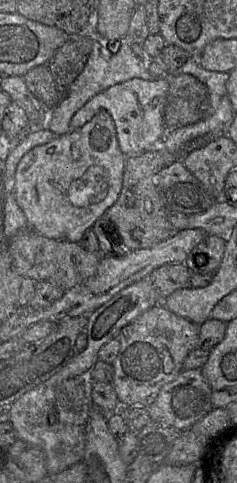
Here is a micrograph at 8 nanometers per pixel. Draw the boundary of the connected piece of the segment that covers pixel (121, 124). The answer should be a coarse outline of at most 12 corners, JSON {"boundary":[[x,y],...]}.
{"boundary":[[133,78],[92,97],[80,129],[105,110],[125,156],[158,145],[167,129],[168,79]]}

